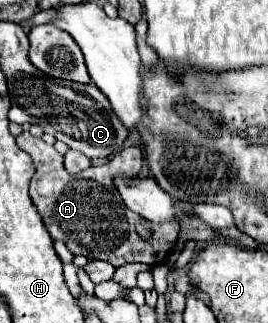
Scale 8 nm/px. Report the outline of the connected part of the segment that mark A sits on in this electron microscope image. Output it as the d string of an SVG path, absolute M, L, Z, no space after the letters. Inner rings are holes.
M24 131L16 139L18 147L26 151L34 159L36 173L30 183L30 197L50 233L52 239L60 239L74 255L84 255L88 259L108 261L116 269L126 263L146 263L155 266L168 259L170 249L176 247L178 225L176 223L162 223L152 227L152 239L142 241L136 233L136 223L146 223L142 217L138 219L136 213L130 209L126 211L124 201L118 197L114 189L114 173L136 175L144 163L142 151L138 147L126 147L122 153L114 155L102 167L90 167L80 171L78 175L68 175L62 165L62 155L40 137L32 137ZM108 209L108 211L106 211Z

